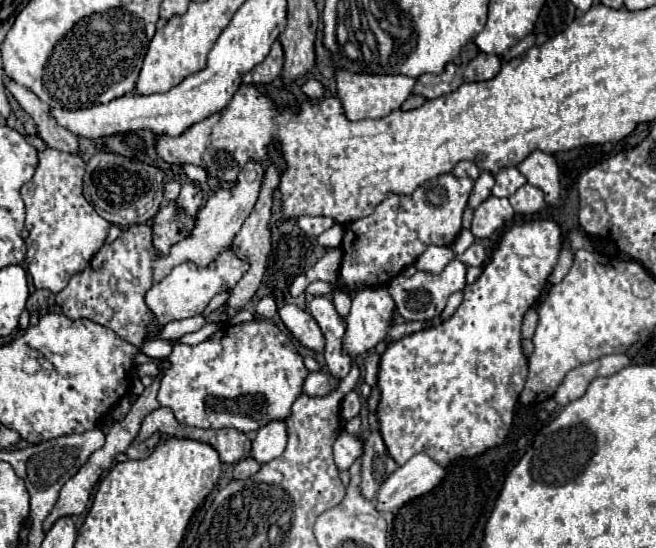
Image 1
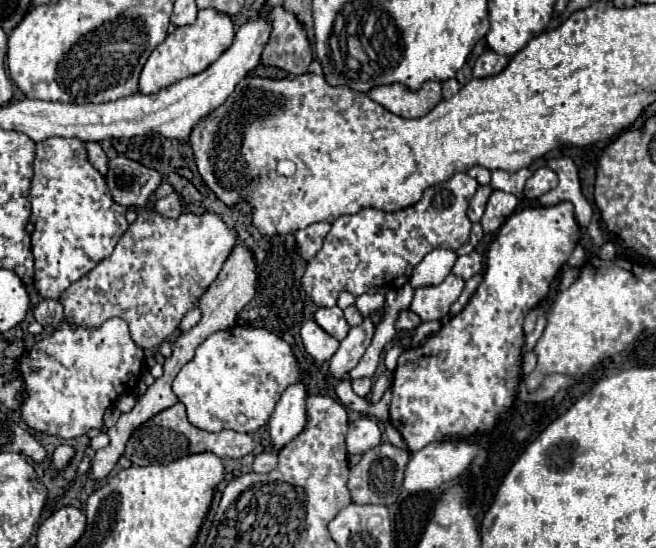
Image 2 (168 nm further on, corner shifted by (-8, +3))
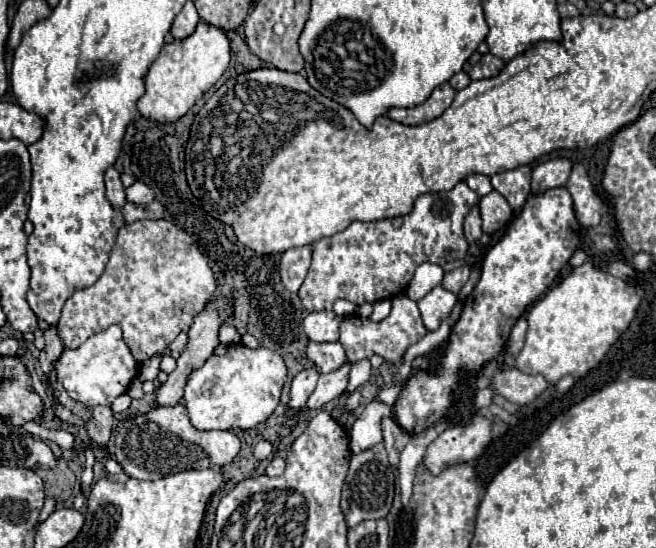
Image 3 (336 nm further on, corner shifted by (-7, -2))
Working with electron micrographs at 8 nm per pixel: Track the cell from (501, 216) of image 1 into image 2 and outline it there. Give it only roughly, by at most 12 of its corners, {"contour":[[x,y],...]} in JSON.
{"contour":[[494,190],[480,220],[496,232],[516,210],[514,194]]}

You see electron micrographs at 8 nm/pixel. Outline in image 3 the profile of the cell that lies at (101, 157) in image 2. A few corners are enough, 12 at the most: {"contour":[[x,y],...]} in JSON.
{"contour":[[115,167],[105,171],[107,199],[113,209],[123,209],[125,187]]}

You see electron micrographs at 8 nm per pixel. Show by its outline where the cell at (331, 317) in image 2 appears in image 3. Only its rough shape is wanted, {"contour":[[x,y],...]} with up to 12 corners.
{"contour":[[315,311],[303,319],[309,341],[337,341],[341,317]]}

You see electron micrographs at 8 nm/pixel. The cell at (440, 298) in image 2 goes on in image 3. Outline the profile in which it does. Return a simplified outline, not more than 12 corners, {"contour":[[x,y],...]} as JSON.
{"contour":[[441,285],[417,301],[427,331],[439,329],[457,303]]}

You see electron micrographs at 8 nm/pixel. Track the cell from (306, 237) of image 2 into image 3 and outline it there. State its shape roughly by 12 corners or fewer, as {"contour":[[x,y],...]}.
{"contour":[[311,245],[281,255],[279,275],[297,293],[311,265]]}

